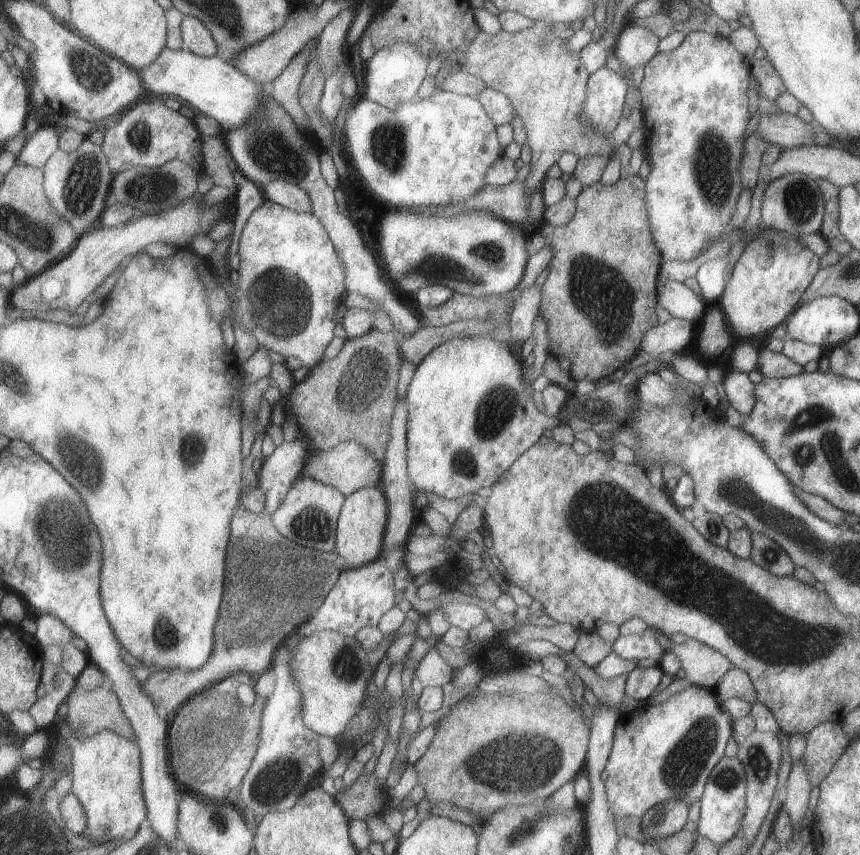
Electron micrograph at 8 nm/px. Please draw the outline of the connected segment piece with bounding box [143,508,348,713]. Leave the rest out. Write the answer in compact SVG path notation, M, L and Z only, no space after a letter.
M240 508L240 514L234 517L233 522L234 540L230 542L226 606L222 610L221 622L217 626L217 647L212 658L205 667L195 670L164 668L143 681L146 692L156 700L158 708L168 713L178 712L187 701L238 672L262 675L271 670L276 664L275 660L278 660L278 652L299 635L300 626L316 620L322 605L326 604L330 593L338 586L338 580L342 580L342 573L348 569L347 560L337 551L332 553L316 551L315 548L296 544L294 540L284 536L273 514L267 510L258 514Z

